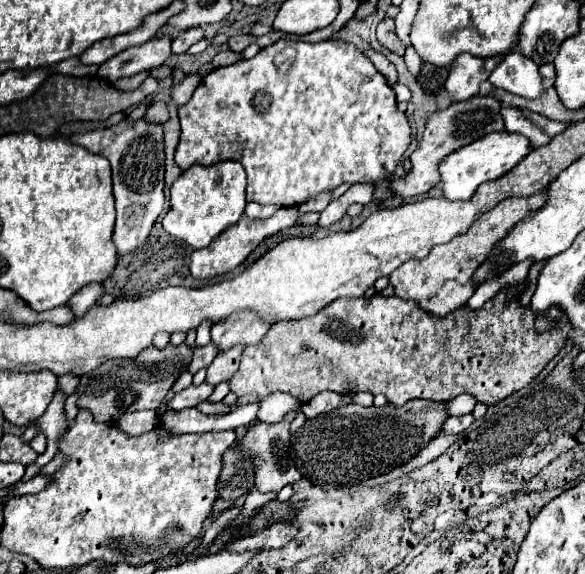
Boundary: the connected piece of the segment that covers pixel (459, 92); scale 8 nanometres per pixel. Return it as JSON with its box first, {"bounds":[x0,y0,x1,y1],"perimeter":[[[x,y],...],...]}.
{"bounds":[446,53,502,103],"perimeter":[[[468,53],[460,55],[446,79],[446,91],[450,101],[458,103],[476,95],[480,83],[484,83],[490,77],[492,69],[498,65],[500,59],[502,57],[480,59],[480,57],[470,57]]]}

